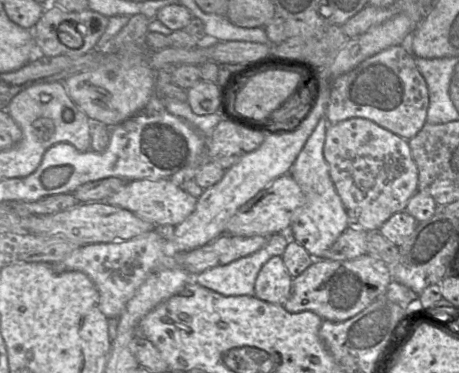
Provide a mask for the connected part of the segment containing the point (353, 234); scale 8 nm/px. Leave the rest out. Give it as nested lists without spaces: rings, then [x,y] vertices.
[[[348,226],[322,254],[322,258],[341,261],[367,254],[367,232],[361,228]]]

